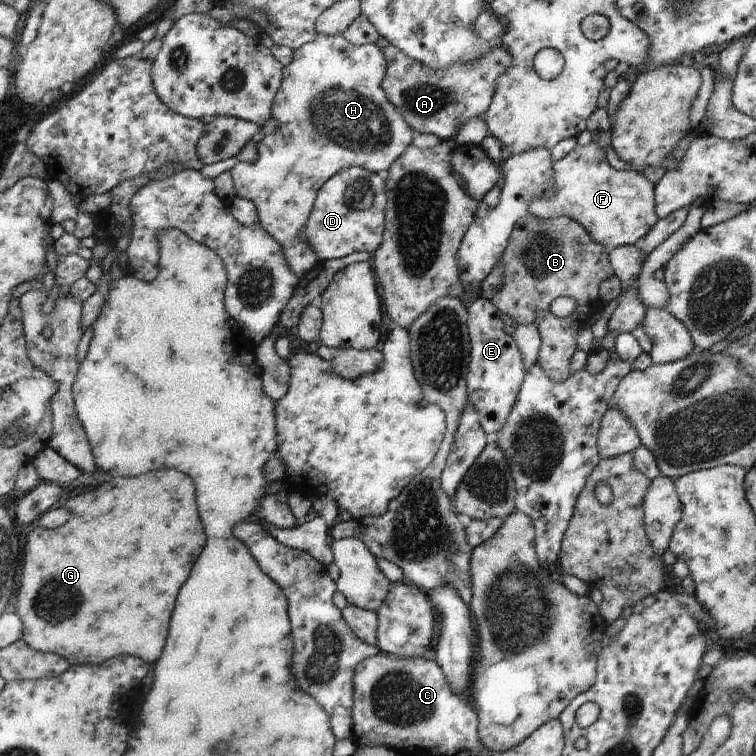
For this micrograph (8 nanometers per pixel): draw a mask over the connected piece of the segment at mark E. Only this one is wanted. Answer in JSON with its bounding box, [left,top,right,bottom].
[466,297,526,437]

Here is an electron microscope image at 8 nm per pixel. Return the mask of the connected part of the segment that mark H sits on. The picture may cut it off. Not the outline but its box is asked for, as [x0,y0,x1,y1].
[231,32,439,279]

